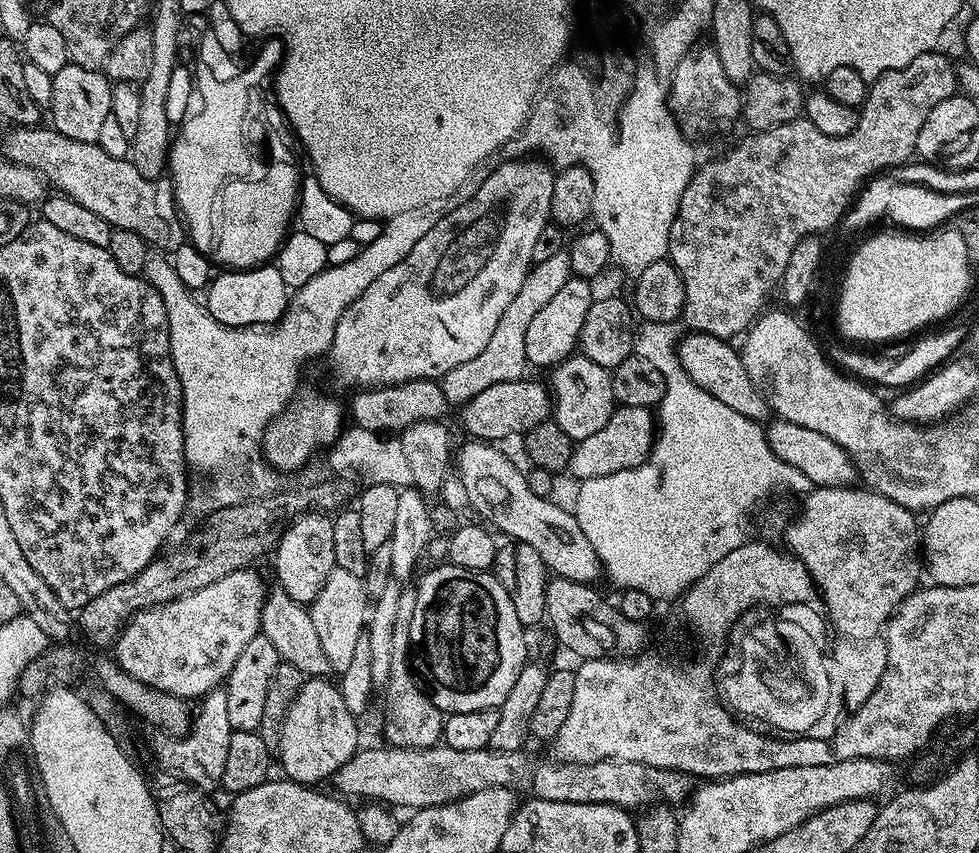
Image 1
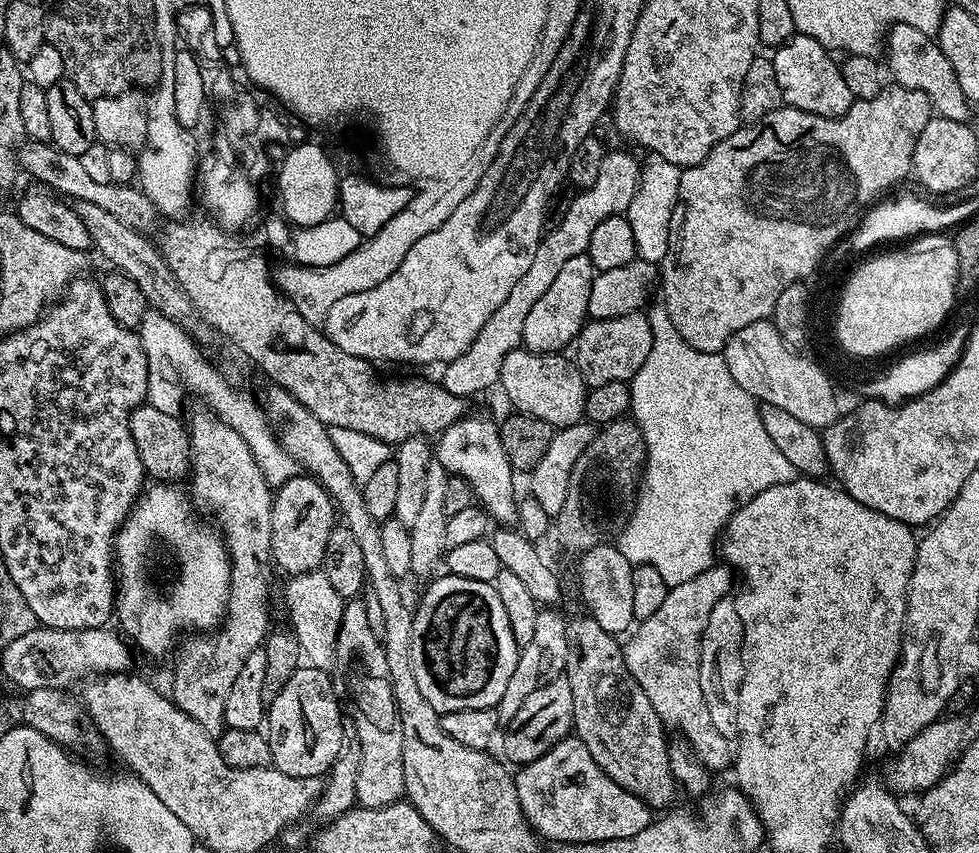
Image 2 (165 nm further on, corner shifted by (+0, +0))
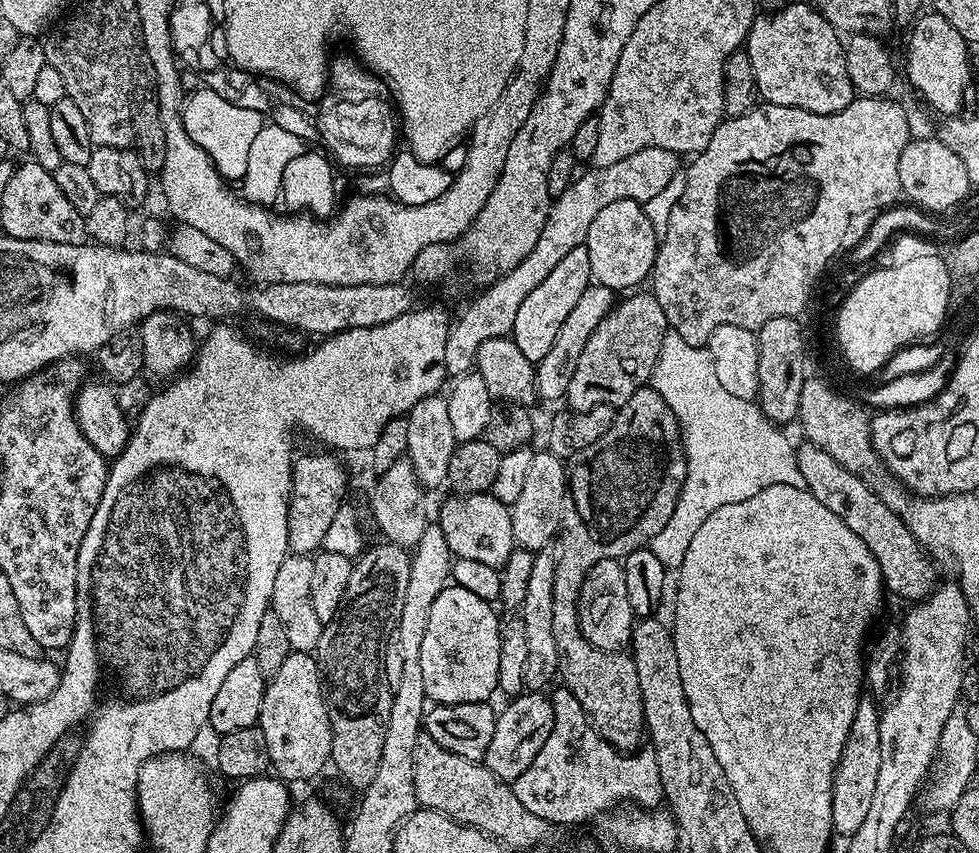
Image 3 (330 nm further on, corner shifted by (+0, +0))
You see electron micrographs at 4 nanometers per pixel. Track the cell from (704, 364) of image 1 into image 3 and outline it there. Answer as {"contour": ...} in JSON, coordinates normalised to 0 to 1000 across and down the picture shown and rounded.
{"contour":[[[824,518],[818,522],[813,525],[813,540],[820,571],[831,579],[831,584],[836,584],[844,598],[856,603],[856,607],[860,607],[860,612],[864,612],[864,617],[868,617],[868,621],[872,621],[872,626],[876,626],[876,631],[889,640],[889,649],[893,649],[901,668],[904,691],[926,706],[939,706],[948,700],[957,688],[958,666],[934,626],[930,626],[925,612],[921,612],[878,560],[868,556],[860,542],[852,542],[844,528]]]}

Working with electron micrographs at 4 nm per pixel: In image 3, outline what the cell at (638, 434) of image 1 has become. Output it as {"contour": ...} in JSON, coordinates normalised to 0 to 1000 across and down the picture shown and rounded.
{"contour":[[[559,528],[549,529],[541,542],[534,566],[533,579],[522,591],[523,631],[530,641],[549,648],[559,644],[560,638],[569,632],[572,621],[572,608],[576,597],[576,584],[580,579],[580,556],[578,544],[573,536]]]}

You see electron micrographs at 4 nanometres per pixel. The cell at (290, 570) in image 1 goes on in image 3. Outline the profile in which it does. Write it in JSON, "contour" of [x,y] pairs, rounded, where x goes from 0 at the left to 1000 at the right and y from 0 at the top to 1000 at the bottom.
{"contour":[[[335,528],[327,529],[331,530],[319,530],[316,535],[303,533],[298,542],[298,578],[294,585],[294,640],[302,649],[319,649],[330,639],[337,612],[353,590],[351,576],[355,572],[355,553],[347,545],[347,539],[343,536],[346,533]]]}

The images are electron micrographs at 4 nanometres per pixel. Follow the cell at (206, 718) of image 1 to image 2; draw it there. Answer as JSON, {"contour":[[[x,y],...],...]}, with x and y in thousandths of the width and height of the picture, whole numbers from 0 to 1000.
{"contour":[[[207,481],[194,492],[194,512],[196,515],[196,546],[194,564],[200,571],[200,581],[229,604],[233,617],[231,625],[232,645],[236,653],[236,689],[234,692],[231,726],[224,737],[225,747],[218,755],[200,755],[188,764],[188,770],[180,778],[180,794],[176,797],[175,821],[198,846],[202,846],[211,858],[224,860],[229,857],[229,834],[231,817],[239,804],[239,795],[243,795],[251,770],[267,758],[270,747],[276,740],[274,733],[274,666],[276,644],[278,641],[278,583],[279,573],[272,565],[264,542],[259,542],[259,532],[245,509],[231,495],[227,495],[216,482]]]}

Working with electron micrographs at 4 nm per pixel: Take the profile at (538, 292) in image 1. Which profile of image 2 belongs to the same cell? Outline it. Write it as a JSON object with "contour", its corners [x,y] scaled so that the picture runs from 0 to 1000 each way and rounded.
{"contour":[[[622,177],[615,185],[615,196],[611,203],[611,210],[607,218],[593,222],[583,231],[582,244],[570,265],[559,268],[553,275],[550,293],[545,293],[545,304],[541,306],[541,313],[537,321],[529,326],[525,340],[501,373],[496,373],[496,382],[488,387],[488,396],[468,420],[464,420],[453,428],[454,442],[451,449],[456,457],[467,462],[479,462],[478,460],[494,460],[497,455],[508,454],[513,424],[517,424],[517,417],[526,408],[534,404],[533,387],[537,383],[537,373],[541,368],[545,354],[558,345],[558,339],[566,332],[568,322],[574,318],[574,311],[582,307],[590,298],[601,294],[603,278],[607,270],[619,256],[640,250],[644,237],[648,233],[649,224],[652,223],[655,189],[649,188],[641,178]]]}

